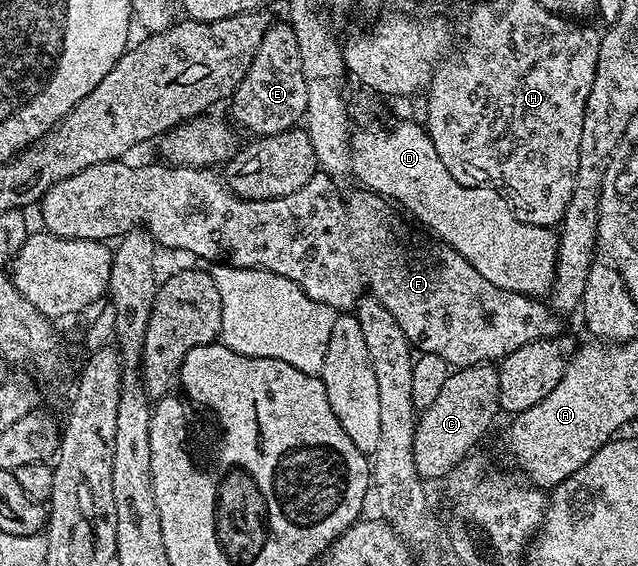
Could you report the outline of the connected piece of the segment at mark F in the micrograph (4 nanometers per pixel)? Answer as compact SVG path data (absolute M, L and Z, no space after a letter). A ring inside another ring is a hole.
M127 160L102 162L101 164L93 164L73 176L53 184L53 188L46 190L37 206L37 210L43 213L42 229L48 234L56 234L58 238L84 238L94 242L107 242L108 240L118 239L120 236L129 233L129 231L142 227L142 229L151 233L156 247L163 249L164 246L167 250L184 250L185 253L192 254L195 258L204 258L207 264L244 266L254 270L277 272L277 276L285 276L285 280L293 280L293 284L297 284L303 289L305 296L309 296L313 300L333 308L336 312L354 311L360 298L369 292L370 297L381 300L381 304L385 304L385 308L389 308L389 312L393 312L393 320L397 320L397 324L401 324L401 332L405 332L405 336L416 351L432 354L433 356L441 356L441 360L445 360L448 367L451 368L495 364L505 356L517 352L517 348L521 348L533 340L554 338L560 333L560 315L546 301L526 294L514 294L508 290L497 288L497 284L489 284L489 280L485 280L485 276L481 276L481 272L477 272L477 268L473 268L473 264L469 264L469 260L465 260L465 256L458 254L452 246L434 244L435 246L431 247L423 246L420 250L410 250L409 247L403 246L403 226L399 223L398 216L395 215L396 207L388 199L375 193L374 190L358 188L359 190L353 191L348 196L346 202L343 199L342 192L339 191L338 184L335 183L338 181L332 175L317 172L311 177L309 184L305 184L305 188L297 188L297 192L289 192L289 196L270 198L269 200L249 200L232 192L231 187L227 184L226 177L220 171L218 174L218 169L204 168L202 166L162 165L130 166Z

